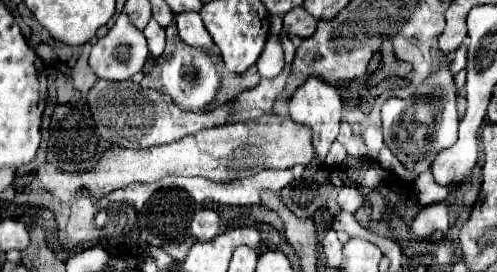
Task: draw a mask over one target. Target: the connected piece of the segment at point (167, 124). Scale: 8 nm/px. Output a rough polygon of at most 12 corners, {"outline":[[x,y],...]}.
{"outline":[[132,81],[88,93],[98,133],[130,149],[224,125],[230,103],[182,111]]}

